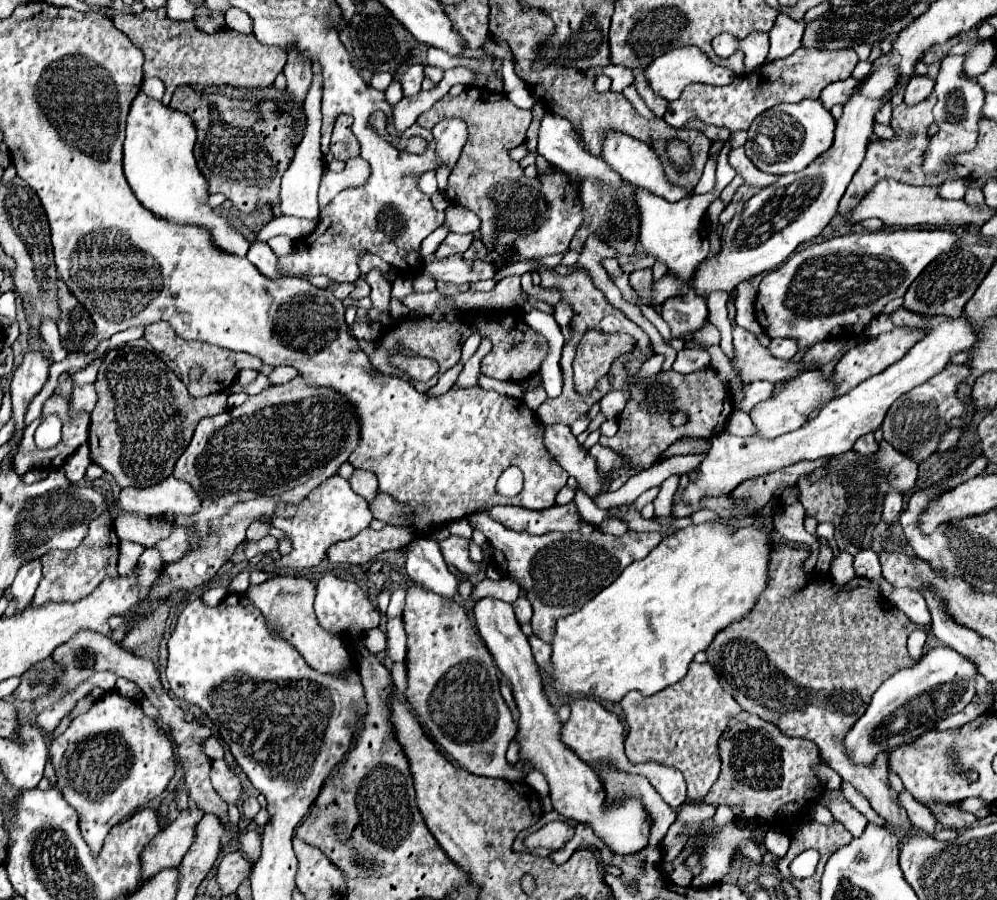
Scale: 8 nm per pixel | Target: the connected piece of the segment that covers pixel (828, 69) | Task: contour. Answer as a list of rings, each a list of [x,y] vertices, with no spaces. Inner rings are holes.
[[[800,47],[790,57],[766,63],[758,67],[754,73],[738,75],[734,83],[726,87],[694,83],[688,85],[682,95],[668,103],[668,111],[664,113],[664,121],[672,127],[682,127],[688,119],[698,117],[704,123],[726,127],[730,131],[748,129],[752,119],[762,111],[780,105],[780,103],[796,103],[802,99],[818,99],[820,91],[836,81],[844,81],[850,77],[852,69],[858,63],[858,55],[854,49],[840,49],[840,51],[820,51],[820,49],[806,49]]]

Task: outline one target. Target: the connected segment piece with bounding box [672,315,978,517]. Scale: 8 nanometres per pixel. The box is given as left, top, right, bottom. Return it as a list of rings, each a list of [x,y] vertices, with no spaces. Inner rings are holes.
[[[960,315],[956,319],[944,317],[936,327],[922,339],[918,341],[898,363],[892,367],[884,369],[880,375],[866,379],[860,383],[860,387],[854,387],[842,397],[832,399],[826,403],[820,413],[810,419],[804,427],[786,433],[776,439],[756,439],[756,437],[736,437],[728,431],[722,431],[712,437],[712,447],[708,451],[708,457],[700,465],[700,477],[694,483],[688,483],[682,501],[672,505],[672,517],[688,517],[694,511],[700,509],[700,499],[710,497],[710,495],[722,495],[730,493],[736,489],[746,479],[760,477],[766,473],[772,473],[776,469],[788,467],[796,461],[802,459],[820,459],[828,455],[840,455],[852,449],[854,441],[870,431],[876,431],[890,409],[890,405],[904,393],[912,391],[916,385],[926,383],[932,375],[944,371],[944,367],[950,363],[950,359],[974,347],[978,341],[978,329],[974,323],[968,321],[966,315]]]

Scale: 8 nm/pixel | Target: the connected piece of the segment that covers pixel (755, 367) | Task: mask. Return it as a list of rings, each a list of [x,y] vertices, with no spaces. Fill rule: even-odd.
[[[734,327],[734,369],[748,385],[752,381],[776,383],[794,377],[802,367],[796,361],[782,361],[772,357],[750,331]]]

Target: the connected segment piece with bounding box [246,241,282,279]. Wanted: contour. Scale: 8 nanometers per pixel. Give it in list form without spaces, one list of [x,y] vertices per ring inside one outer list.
[[[254,241],[246,257],[248,257],[248,261],[252,261],[252,263],[258,267],[258,271],[260,271],[262,275],[268,275],[270,279],[282,277],[282,273],[276,271],[276,255],[274,255],[274,251],[270,249],[268,243]]]

